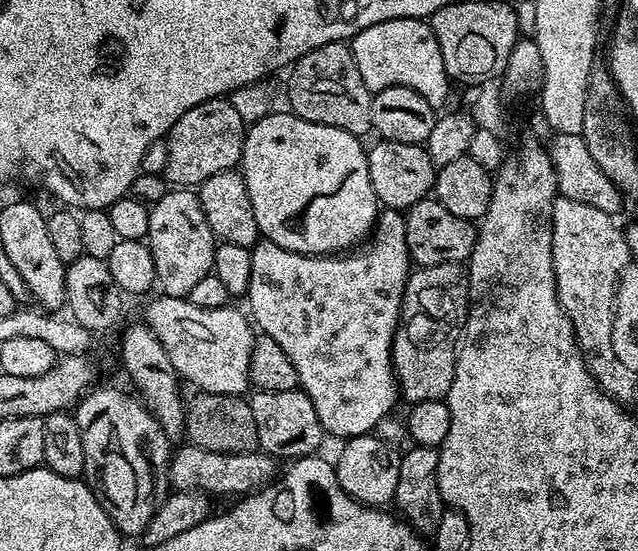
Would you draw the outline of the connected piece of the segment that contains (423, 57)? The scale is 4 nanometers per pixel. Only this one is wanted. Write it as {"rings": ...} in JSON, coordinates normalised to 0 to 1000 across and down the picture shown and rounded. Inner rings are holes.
{"rings":[[[622,33],[591,40],[561,58],[547,85],[560,113],[560,127],[566,127],[566,142],[572,142],[572,156],[578,156],[583,171],[610,156],[641,156],[641,163],[654,163],[676,196],[688,200],[696,194],[693,189],[710,152],[691,105],[691,83],[685,83],[685,69],[668,34]]]}

